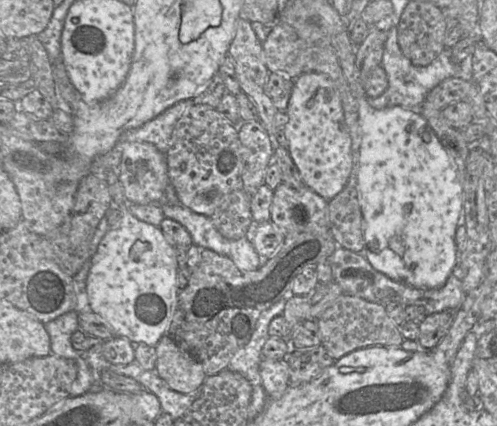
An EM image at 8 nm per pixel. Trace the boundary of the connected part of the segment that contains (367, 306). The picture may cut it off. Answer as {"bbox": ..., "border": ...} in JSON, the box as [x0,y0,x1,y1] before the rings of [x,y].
{"bbox":[316,294,404,360],"border":[[[342,294],[316,319],[320,345],[334,360],[360,348],[370,346],[401,346],[404,338],[388,316],[385,305]]]}

